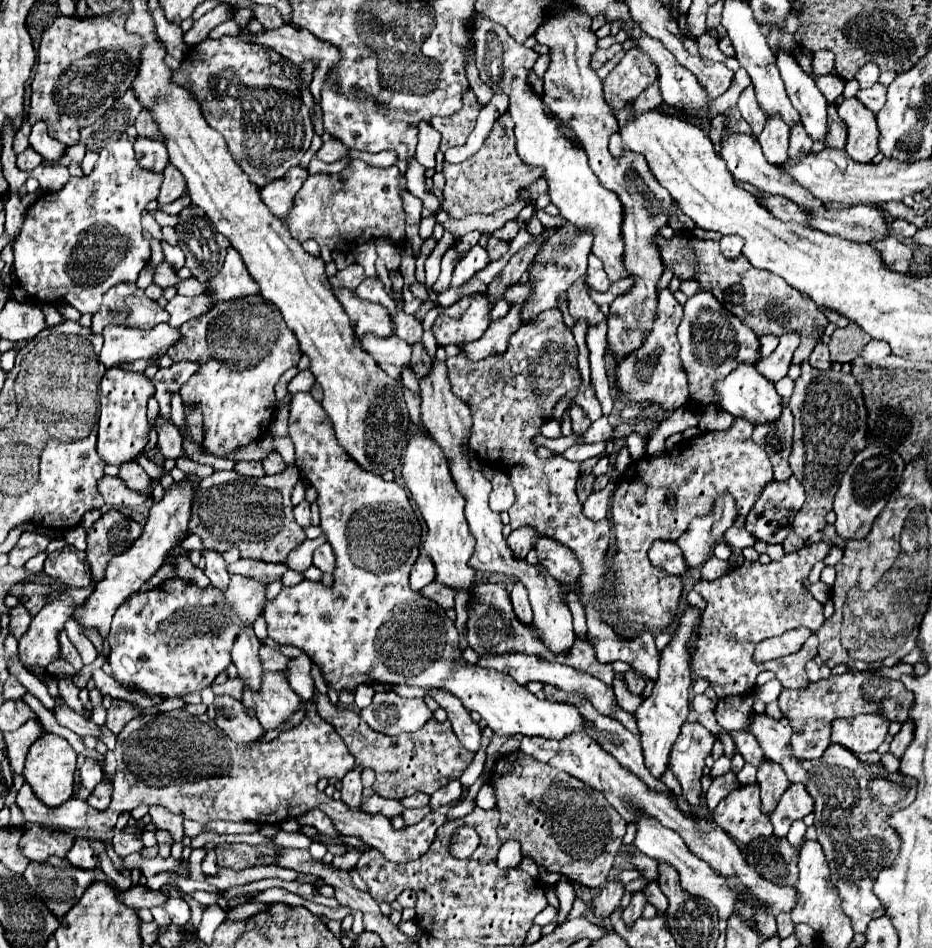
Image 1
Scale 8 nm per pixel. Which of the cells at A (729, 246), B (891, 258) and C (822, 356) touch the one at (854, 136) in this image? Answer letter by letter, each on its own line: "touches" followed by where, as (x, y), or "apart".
A: apart
B: apart
C: apart

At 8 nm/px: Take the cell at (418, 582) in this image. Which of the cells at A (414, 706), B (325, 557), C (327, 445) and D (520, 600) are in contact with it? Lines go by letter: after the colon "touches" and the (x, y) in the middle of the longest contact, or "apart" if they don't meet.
A: apart
B: apart
C: touches (410, 573)
D: apart

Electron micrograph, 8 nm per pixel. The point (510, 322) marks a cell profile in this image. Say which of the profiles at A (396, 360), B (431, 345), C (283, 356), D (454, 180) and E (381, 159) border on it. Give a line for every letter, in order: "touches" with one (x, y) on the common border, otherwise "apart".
A: apart
B: apart
C: apart
D: apart
E: apart

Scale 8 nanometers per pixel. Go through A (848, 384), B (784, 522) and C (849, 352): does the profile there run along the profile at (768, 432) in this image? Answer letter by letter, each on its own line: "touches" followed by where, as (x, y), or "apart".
A: touches (791, 438)
B: touches (783, 480)
C: apart

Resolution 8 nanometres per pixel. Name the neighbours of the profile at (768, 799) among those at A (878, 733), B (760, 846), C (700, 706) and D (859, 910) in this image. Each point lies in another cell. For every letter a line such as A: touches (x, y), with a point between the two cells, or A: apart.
A: apart
B: apart
C: apart
D: touches (781, 769)

